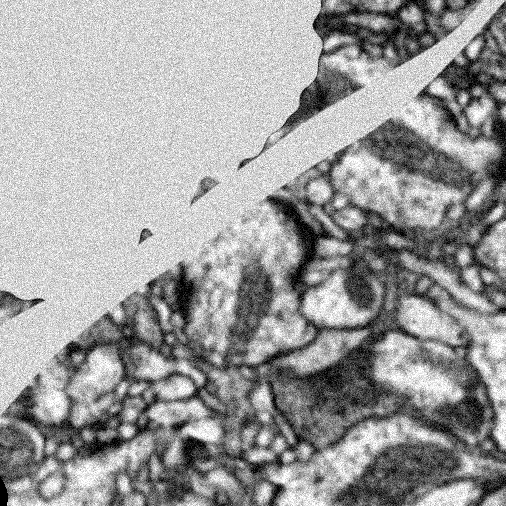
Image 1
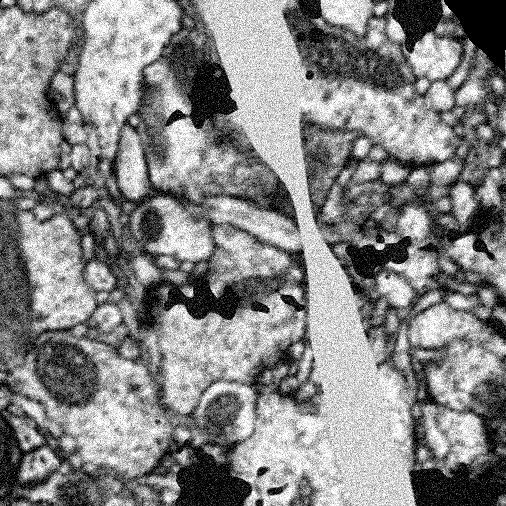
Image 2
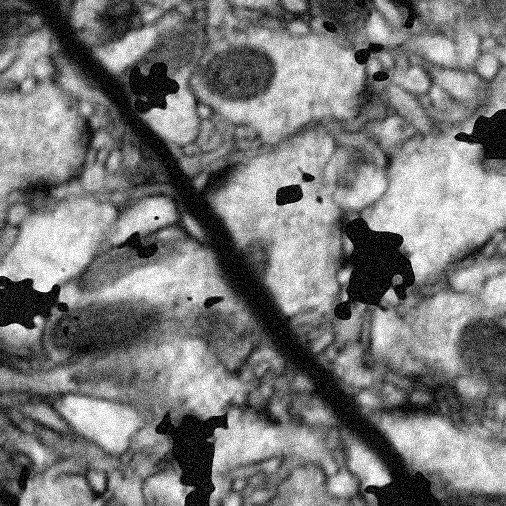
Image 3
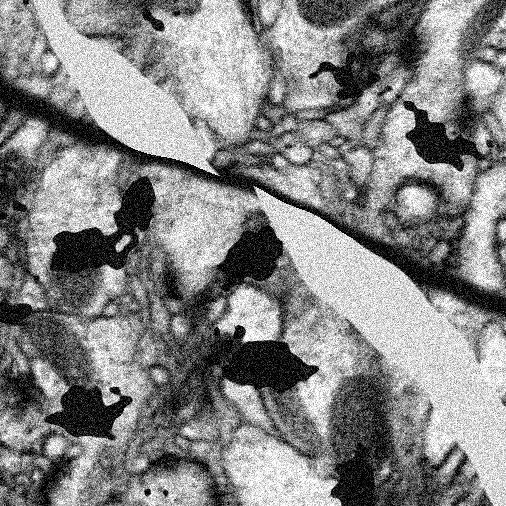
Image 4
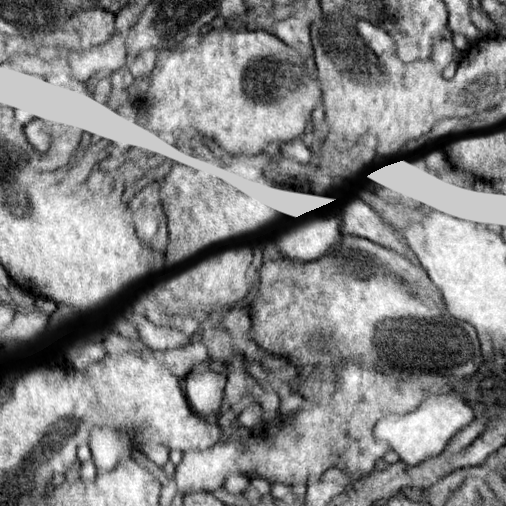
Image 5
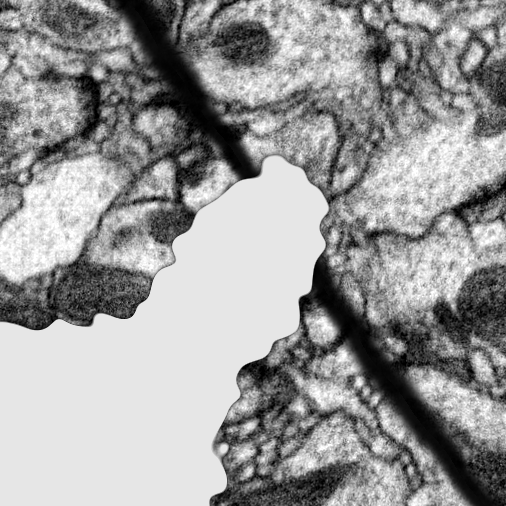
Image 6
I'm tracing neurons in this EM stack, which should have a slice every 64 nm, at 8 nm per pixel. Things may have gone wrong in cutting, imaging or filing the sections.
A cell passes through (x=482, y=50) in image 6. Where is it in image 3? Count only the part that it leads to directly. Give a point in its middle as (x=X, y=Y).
(x=462, y=86)

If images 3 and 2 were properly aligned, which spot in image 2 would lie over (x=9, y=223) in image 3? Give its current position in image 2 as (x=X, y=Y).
(x=61, y=71)

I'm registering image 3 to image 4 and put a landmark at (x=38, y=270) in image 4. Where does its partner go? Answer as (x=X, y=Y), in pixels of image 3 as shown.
(x=252, y=35)

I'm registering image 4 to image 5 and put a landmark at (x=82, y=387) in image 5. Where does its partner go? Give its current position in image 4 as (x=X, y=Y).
(x=430, y=68)

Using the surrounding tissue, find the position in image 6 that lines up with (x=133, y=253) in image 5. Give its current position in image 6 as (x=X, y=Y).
(x=368, y=188)

